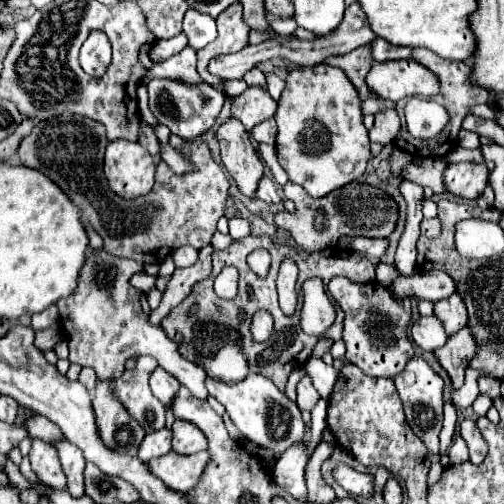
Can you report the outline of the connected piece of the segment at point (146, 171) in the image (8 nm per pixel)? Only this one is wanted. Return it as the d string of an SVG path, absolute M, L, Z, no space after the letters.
M112 141L104 155L104 173L110 191L118 193L122 199L136 199L146 195L154 185L156 163L152 155L132 141Z

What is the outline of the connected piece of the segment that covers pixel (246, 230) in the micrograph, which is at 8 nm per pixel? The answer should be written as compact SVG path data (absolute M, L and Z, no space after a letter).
M230 217L228 227L230 227L230 237L232 239L242 239L242 237L250 235L250 223L242 217Z

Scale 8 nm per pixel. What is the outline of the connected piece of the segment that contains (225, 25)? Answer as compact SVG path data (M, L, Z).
M242 3L230 5L228 9L224 9L218 17L216 17L216 25L218 25L218 37L216 41L212 41L210 45L206 45L204 49L198 51L198 73L204 81L208 81L212 87L216 87L218 91L224 93L224 81L214 77L208 71L208 61L220 53L236 53L242 51L248 45L248 25L242 21L240 17L242 13Z

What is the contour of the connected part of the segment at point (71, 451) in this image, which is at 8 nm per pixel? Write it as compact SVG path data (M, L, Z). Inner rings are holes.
M66 439L54 443L54 447L58 451L62 469L64 469L66 477L68 477L68 491L70 491L70 495L72 497L84 495L84 479L82 479L84 457L82 457L82 451L76 445L72 445L70 441L66 441Z

